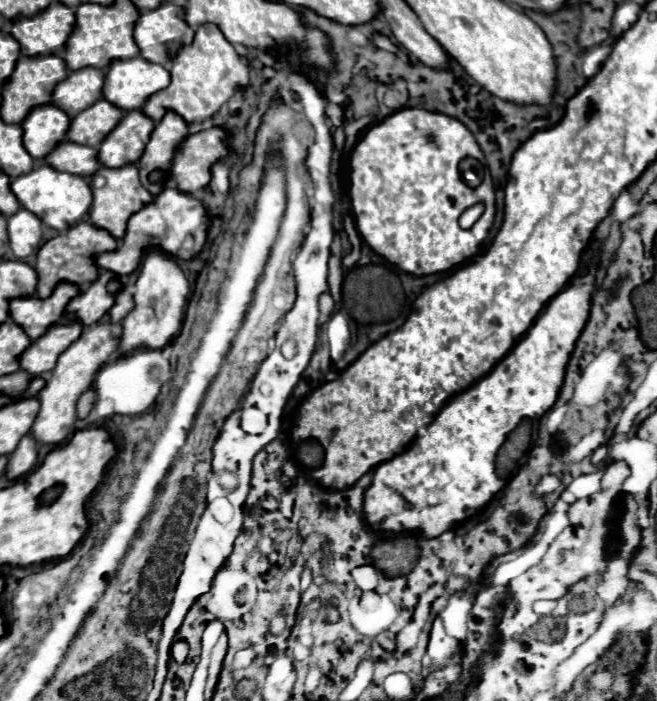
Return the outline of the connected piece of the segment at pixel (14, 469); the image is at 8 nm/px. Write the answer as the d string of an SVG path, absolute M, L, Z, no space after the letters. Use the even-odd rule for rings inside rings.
M31 434L23 436L23 440L19 442L19 446L15 448L15 452L9 456L9 464L7 464L7 480L17 480L21 476L25 476L27 472L33 470L37 462L37 444L35 440L31 440Z

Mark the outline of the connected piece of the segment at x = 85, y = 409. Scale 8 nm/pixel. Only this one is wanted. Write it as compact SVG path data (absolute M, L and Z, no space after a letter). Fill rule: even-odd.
M87 390L85 394L81 394L81 398L77 402L77 416L81 420L87 418L89 412L91 412L91 408L93 408L93 404L95 404L95 392L93 390Z

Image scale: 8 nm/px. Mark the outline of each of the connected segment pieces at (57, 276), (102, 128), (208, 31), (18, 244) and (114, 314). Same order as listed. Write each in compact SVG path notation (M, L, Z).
M79 222L73 228L69 228L65 234L55 236L53 240L45 242L37 254L37 294L39 298L49 298L53 288L59 282L73 282L73 284L91 284L99 276L99 268L95 266L95 256L103 252L111 252L117 248L117 240L103 228L97 228L89 222Z
M99 100L71 120L67 138L71 142L97 148L103 138L119 124L121 118L121 108L115 108L115 104L111 104L109 100Z
M203 24L197 28L193 44L179 50L179 54L173 58L173 66L169 72L171 84L165 90L153 94L143 106L143 112L155 122L159 122L169 110L177 112L187 122L203 122L237 94L239 84L249 82L249 66L241 60L233 44L215 24Z
M21 208L13 216L7 218L9 224L9 246L17 258L31 256L41 244L41 220Z
M121 290L119 294L117 294L117 298L115 298L115 306L109 310L109 316L111 316L111 322L113 324L119 324L131 310L133 310L133 296L131 296L131 292L127 292L127 290Z

